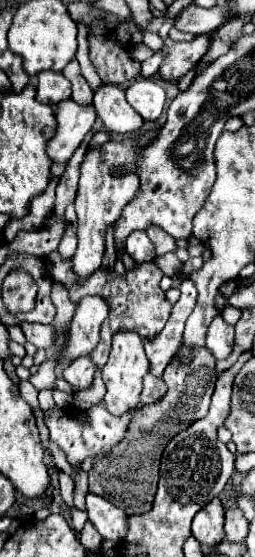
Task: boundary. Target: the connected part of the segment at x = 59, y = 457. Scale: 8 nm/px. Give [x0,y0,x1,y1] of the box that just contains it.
[49,442,76,478]

